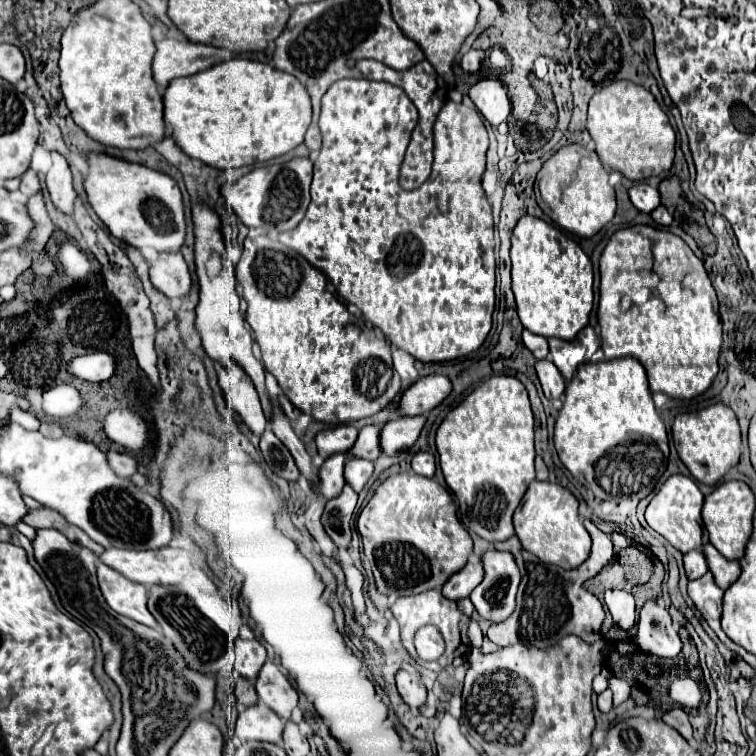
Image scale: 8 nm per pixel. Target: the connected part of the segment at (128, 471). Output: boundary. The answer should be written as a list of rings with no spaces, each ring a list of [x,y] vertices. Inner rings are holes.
[[[109,451],[107,453],[107,461],[111,463],[111,469],[121,475],[121,477],[131,477],[133,473],[137,473],[137,461],[133,457],[129,457],[127,453],[115,453],[115,451]]]

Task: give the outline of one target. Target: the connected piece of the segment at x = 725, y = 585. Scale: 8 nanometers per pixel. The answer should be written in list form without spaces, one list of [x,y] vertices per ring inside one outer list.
[[[703,545],[703,551],[705,551],[705,557],[707,557],[707,563],[709,563],[709,571],[713,573],[715,577],[715,583],[721,587],[721,589],[729,589],[741,575],[741,567],[739,567],[739,561],[729,561],[725,559],[713,545]]]

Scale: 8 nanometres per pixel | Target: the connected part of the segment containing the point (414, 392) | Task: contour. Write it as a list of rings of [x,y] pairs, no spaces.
[[[427,375],[415,381],[401,397],[399,415],[427,415],[435,409],[449,393],[453,385],[445,375]]]

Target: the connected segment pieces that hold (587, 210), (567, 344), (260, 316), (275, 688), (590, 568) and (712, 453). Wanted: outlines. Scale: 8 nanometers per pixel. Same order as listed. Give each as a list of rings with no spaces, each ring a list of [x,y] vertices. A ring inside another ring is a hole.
[[[581,145],[563,147],[549,161],[545,161],[537,173],[541,205],[545,207],[543,213],[551,217],[555,225],[573,235],[593,237],[613,219],[617,207],[615,189],[607,183],[607,177],[609,173],[593,149]]]
[[[585,327],[575,339],[549,339],[549,359],[557,365],[561,375],[571,381],[577,367],[587,363],[591,355],[599,349],[599,337],[593,327]]]
[[[247,237],[243,257],[235,267],[235,277],[243,287],[243,299],[247,301],[245,321],[255,331],[263,365],[275,375],[283,393],[299,411],[331,425],[349,423],[379,413],[401,391],[401,379],[399,373],[393,373],[391,349],[385,339],[379,339],[371,329],[359,323],[347,307],[327,291],[327,277],[301,255],[269,237]]]
[[[267,661],[259,671],[255,689],[259,699],[273,709],[286,725],[293,709],[297,707],[297,691],[273,661]]]
[[[585,521],[585,529],[593,539],[593,549],[589,559],[573,571],[563,571],[555,565],[547,565],[527,551],[521,551],[521,555],[515,555],[515,561],[521,569],[517,607],[507,621],[489,627],[487,635],[495,645],[507,647],[507,645],[521,643],[521,645],[543,649],[557,643],[565,635],[577,635],[589,643],[601,639],[601,623],[605,617],[603,605],[593,593],[583,589],[583,583],[595,577],[611,561],[613,545],[611,545],[611,535],[599,531],[591,521]]]
[[[723,403],[711,405],[703,411],[677,415],[671,431],[673,431],[673,441],[681,461],[687,465],[687,469],[699,483],[717,485],[723,479],[723,475],[739,463],[741,429],[737,423],[737,415],[733,415],[733,409],[725,407]]]

